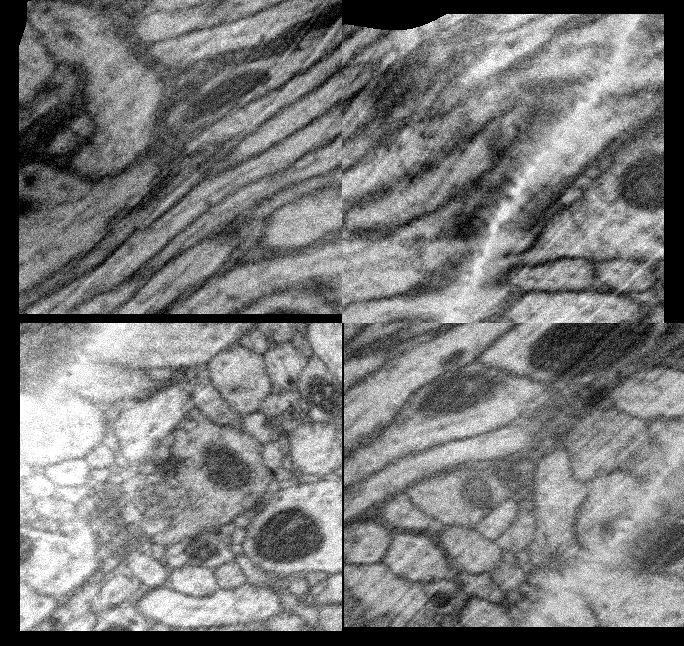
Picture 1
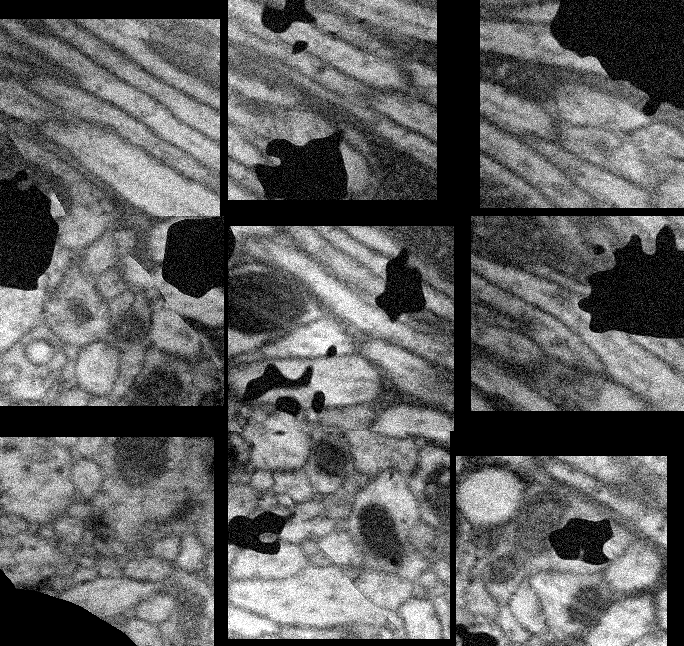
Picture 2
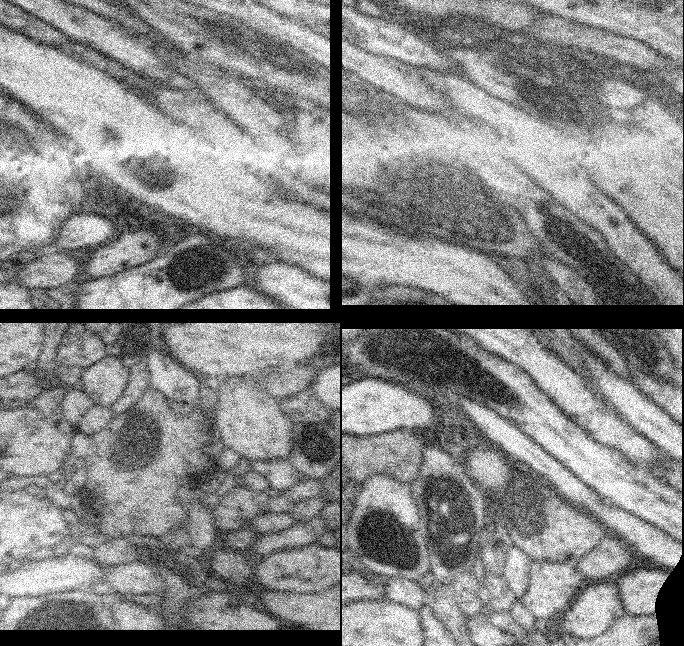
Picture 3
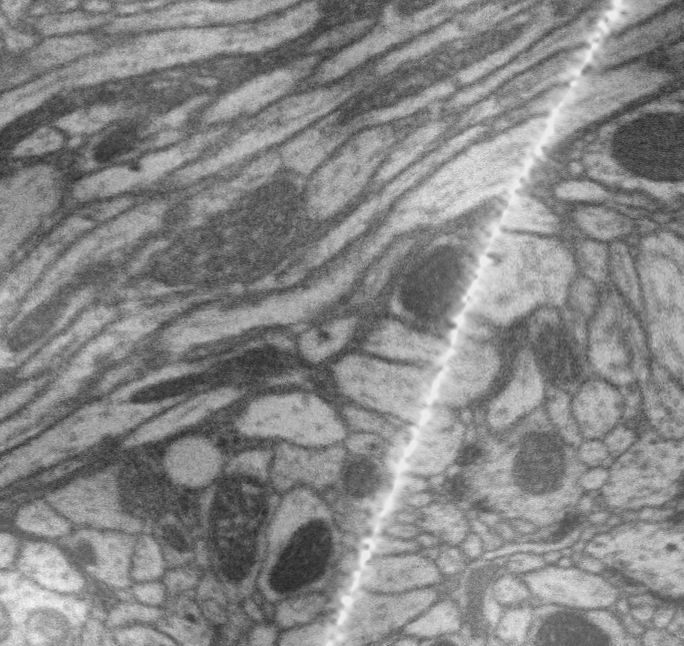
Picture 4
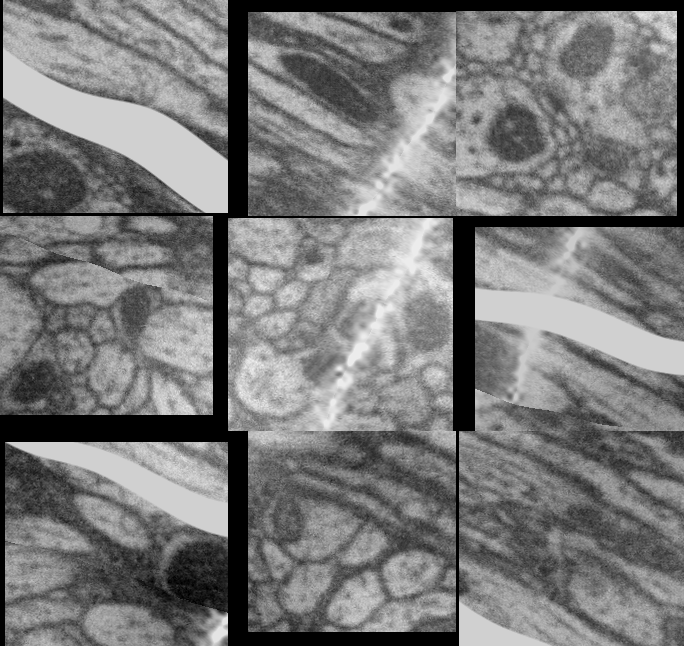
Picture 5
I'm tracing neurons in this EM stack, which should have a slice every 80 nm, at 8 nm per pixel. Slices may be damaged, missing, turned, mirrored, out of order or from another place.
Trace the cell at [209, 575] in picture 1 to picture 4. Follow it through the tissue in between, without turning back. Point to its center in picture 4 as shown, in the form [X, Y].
[511, 590]

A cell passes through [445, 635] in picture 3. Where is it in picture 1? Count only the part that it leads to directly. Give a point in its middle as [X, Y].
[572, 612]

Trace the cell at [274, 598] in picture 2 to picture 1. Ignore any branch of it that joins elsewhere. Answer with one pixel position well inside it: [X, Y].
[625, 603]

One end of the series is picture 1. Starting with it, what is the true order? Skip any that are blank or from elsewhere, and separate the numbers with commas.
1, 5, 3, 4, 2

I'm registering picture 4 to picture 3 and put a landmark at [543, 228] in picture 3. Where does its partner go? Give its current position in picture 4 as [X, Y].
[124, 262]

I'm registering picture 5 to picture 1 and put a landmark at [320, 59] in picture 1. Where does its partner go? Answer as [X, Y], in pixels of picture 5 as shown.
[645, 463]

